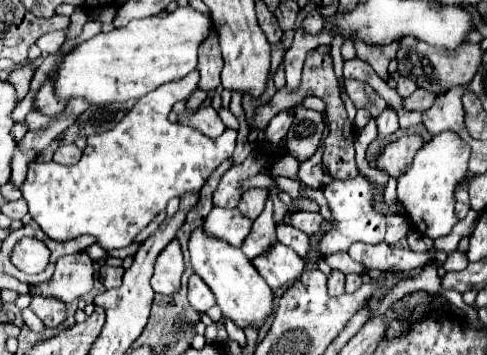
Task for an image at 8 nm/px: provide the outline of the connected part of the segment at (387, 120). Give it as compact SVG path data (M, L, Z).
M386 107L378 117L376 117L376 125L378 125L378 139L384 139L392 133L398 131L398 115L392 107Z

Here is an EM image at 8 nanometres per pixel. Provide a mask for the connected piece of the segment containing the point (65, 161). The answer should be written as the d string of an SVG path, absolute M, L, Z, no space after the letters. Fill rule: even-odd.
M68 143L68 145L60 145L52 157L54 163L60 163L60 165L74 165L78 159L80 159L82 151L74 145L74 143Z

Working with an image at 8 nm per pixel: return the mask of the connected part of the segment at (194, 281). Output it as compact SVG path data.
M192 275L188 281L188 301L192 303L192 307L196 307L202 313L206 313L210 307L216 305L210 287L198 275Z

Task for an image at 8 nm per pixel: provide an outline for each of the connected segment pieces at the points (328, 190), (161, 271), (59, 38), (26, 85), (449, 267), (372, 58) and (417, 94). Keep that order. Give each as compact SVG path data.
M358 175L356 179L346 179L346 181L332 181L330 185L324 187L324 197L330 205L332 215L336 217L336 225L328 225L326 233L322 235L320 241L320 253L330 255L336 251L348 251L348 247L356 241L368 243L368 245L378 245L384 241L386 235L386 217L382 213L376 213L372 207L372 197L376 195L376 187Z
M174 239L156 259L152 289L162 295L172 295L180 289L180 279L184 273L184 257L178 239Z
M56 31L56 33L42 35L42 37L36 41L36 45L40 47L40 51L42 51L44 55L52 55L52 53L58 53L60 45L64 43L64 39L66 39L66 31Z
M40 56L35 59L29 67L18 69L18 71L14 71L14 73L10 75L8 81L10 81L10 83L14 85L14 89L16 89L16 101L18 101L18 103L28 95L28 91L30 91L30 81L32 81L34 72L42 64L43 60L43 57Z
M454 251L454 253L450 253L448 255L448 259L444 261L444 269L446 271L460 271L460 269L464 269L468 265L468 259L466 259L466 255L464 253L460 253L460 251Z
M354 43L358 59L366 61L384 81L388 81L388 63L396 57L398 45L392 43L392 47L364 47L364 43Z
M416 89L410 97L404 99L402 107L406 111L424 111L424 109L432 107L434 99L436 99L436 95L428 95L428 91L424 91L424 89Z

